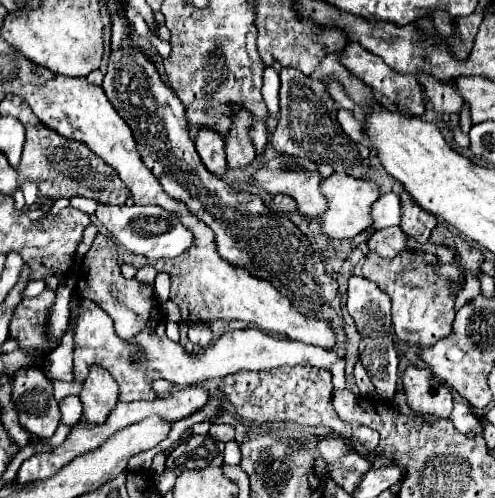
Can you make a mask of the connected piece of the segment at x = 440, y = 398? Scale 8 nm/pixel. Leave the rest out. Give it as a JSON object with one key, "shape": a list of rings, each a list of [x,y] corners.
{"shape":[[[410,366],[404,372],[404,392],[408,406],[416,414],[448,418],[452,412],[452,394],[428,368]]]}

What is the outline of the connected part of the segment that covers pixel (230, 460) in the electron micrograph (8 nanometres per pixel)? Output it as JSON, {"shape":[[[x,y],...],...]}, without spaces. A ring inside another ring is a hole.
{"shape":[[[227,442],[224,450],[224,463],[232,466],[239,465],[241,460],[240,447],[236,442]]]}

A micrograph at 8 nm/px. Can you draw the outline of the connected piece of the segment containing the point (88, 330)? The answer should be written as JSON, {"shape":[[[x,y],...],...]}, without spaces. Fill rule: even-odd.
{"shape":[[[78,298],[78,314],[74,324],[70,326],[74,330],[74,379],[83,382],[90,366],[102,366],[106,368],[114,380],[120,384],[120,400],[122,402],[134,402],[134,400],[154,400],[156,394],[152,394],[150,382],[164,378],[170,382],[176,382],[180,386],[200,384],[204,380],[224,378],[228,374],[236,374],[240,370],[272,370],[280,366],[316,366],[316,368],[328,368],[332,372],[332,384],[334,388],[345,388],[346,372],[345,360],[336,352],[328,352],[326,348],[288,340],[288,338],[274,338],[264,334],[258,328],[246,328],[246,330],[232,330],[218,338],[218,342],[204,350],[202,356],[194,356],[186,352],[180,344],[168,340],[164,332],[164,320],[160,312],[148,322],[148,326],[132,340],[122,340],[112,330],[110,316],[100,310],[92,300]]]}

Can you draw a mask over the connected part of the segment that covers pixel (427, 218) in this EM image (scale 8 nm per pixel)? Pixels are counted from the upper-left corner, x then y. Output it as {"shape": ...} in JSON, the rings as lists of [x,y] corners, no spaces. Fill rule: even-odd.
{"shape":[[[402,192],[400,200],[402,200],[402,224],[400,224],[400,228],[416,242],[426,244],[432,230],[438,224],[438,218],[428,214],[426,210],[420,210],[420,206],[416,206],[416,202],[410,198],[408,192]]]}

